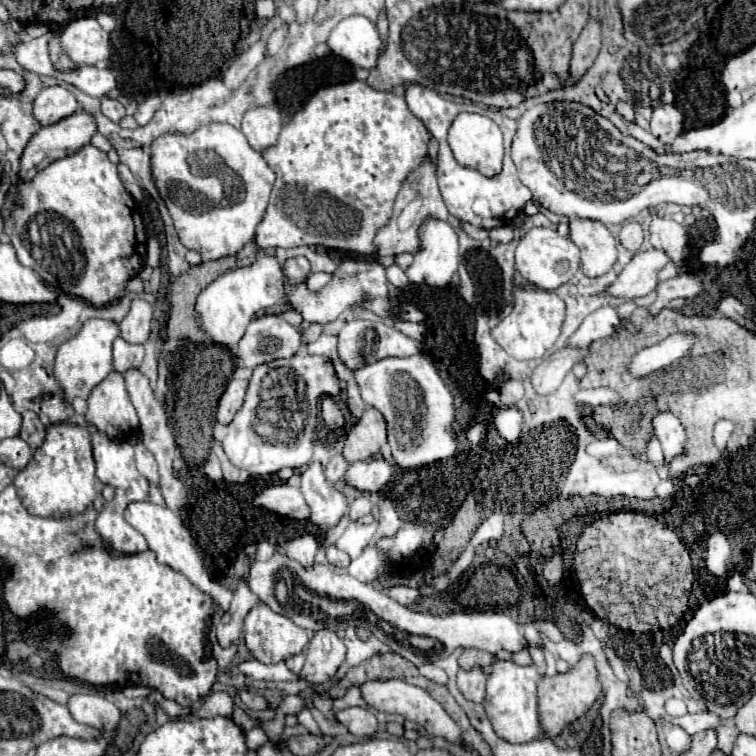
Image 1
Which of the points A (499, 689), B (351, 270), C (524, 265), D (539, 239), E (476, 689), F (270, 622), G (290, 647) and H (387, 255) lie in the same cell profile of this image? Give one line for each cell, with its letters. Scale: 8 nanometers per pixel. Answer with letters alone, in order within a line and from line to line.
A
B
C D
E
F G
H

